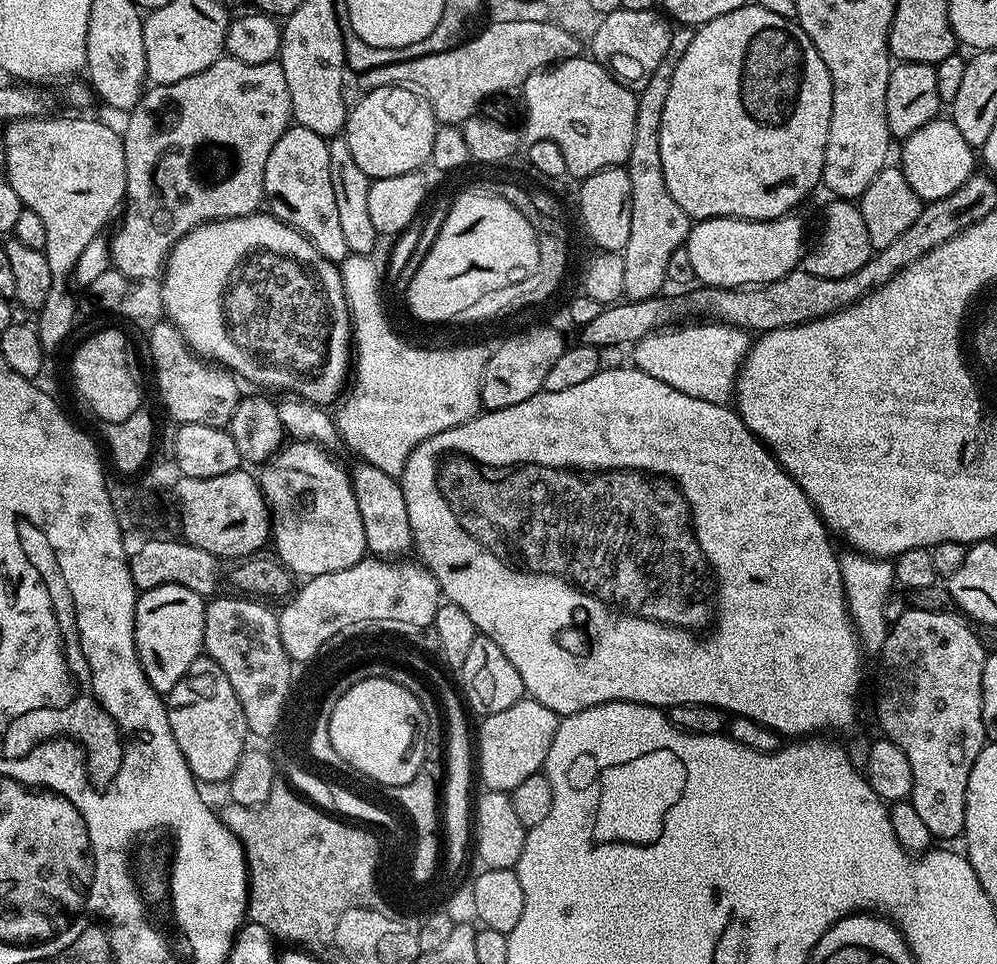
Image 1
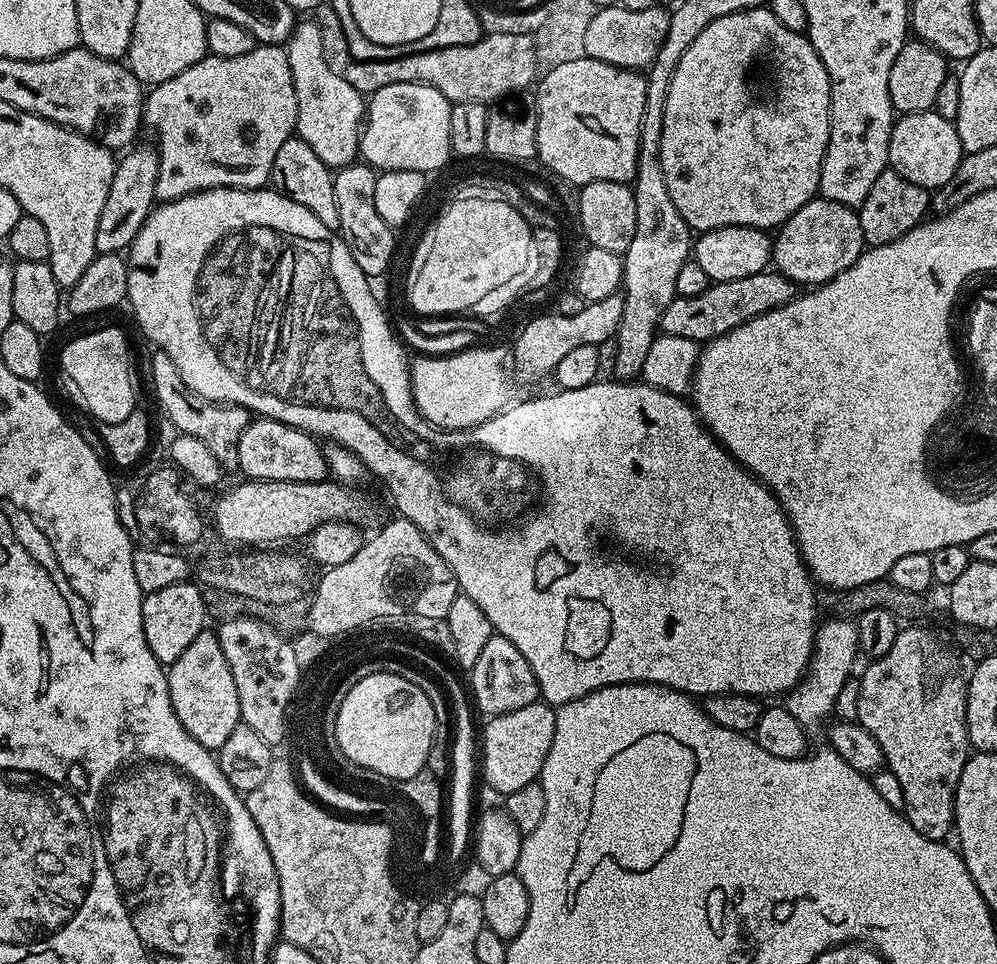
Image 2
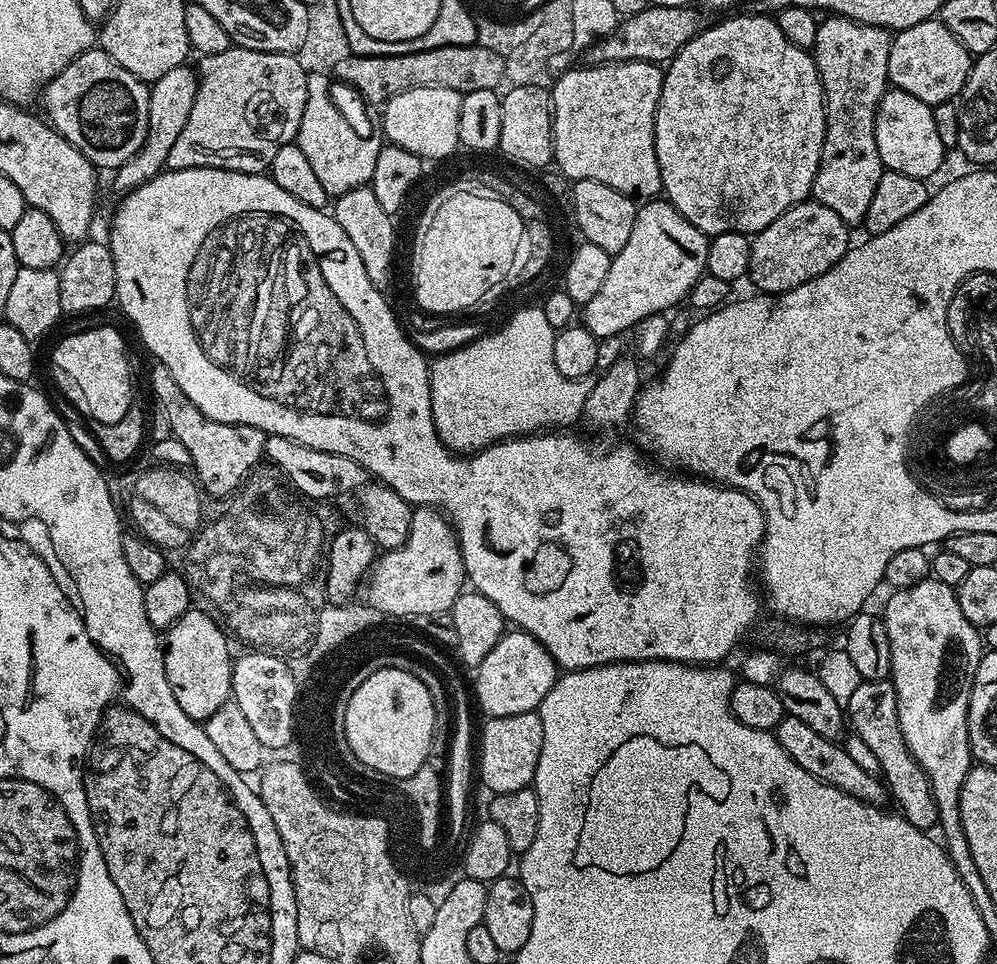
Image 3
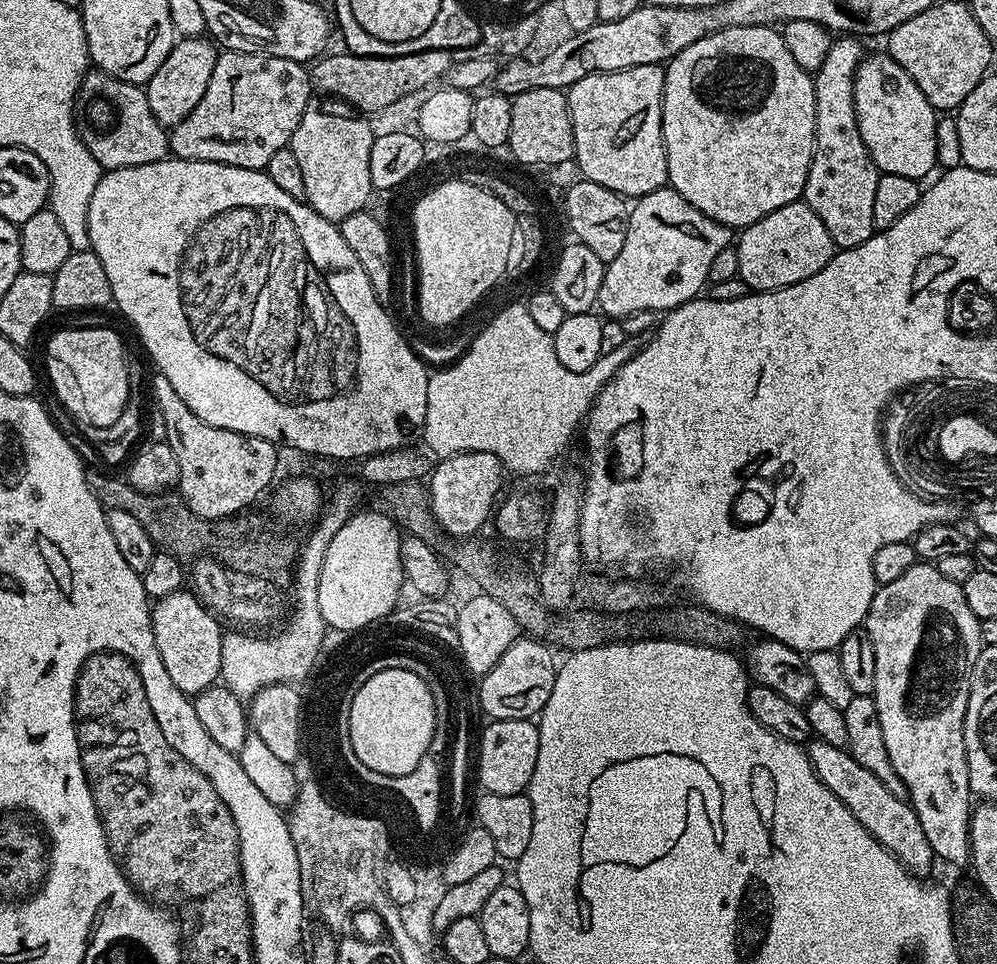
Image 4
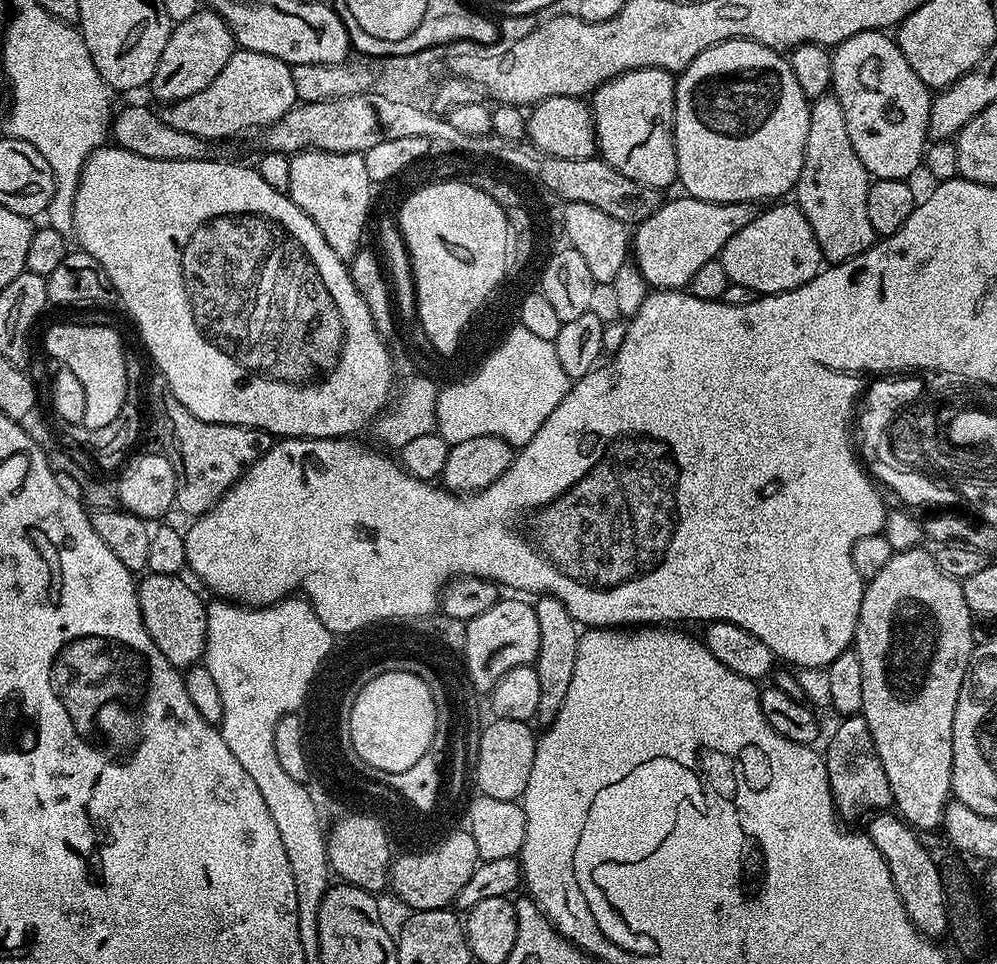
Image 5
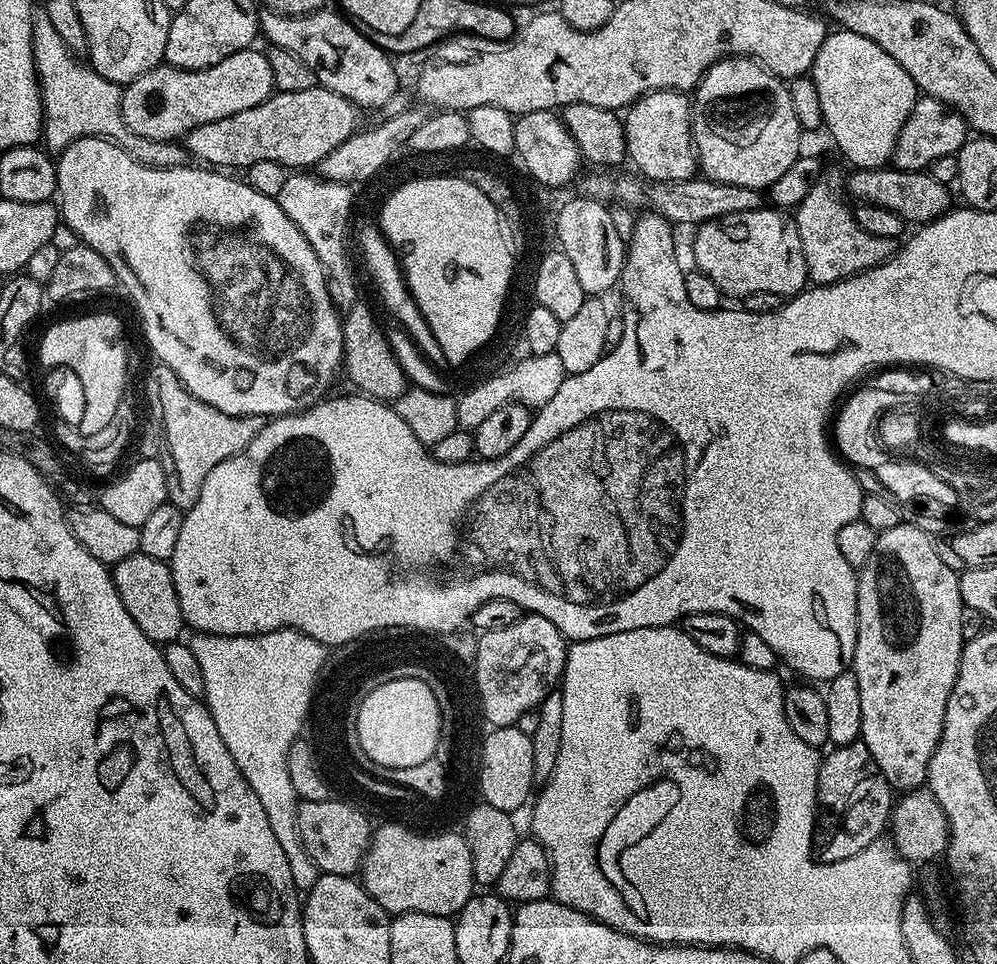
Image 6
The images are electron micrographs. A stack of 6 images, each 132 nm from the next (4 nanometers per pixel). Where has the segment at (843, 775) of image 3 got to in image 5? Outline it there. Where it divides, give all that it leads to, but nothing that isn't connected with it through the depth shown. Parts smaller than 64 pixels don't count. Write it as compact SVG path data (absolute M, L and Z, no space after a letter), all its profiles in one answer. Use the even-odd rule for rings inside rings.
M877 811L868 822L866 835L884 855L892 881L898 890L898 898L904 903L904 909L910 922L914 922L916 929L926 937L940 938L936 937L940 935L943 937L948 930L948 907L946 906L946 894L942 890L942 878L937 857L934 858L928 853L927 846L919 840L921 837L917 829L897 815L895 811Z

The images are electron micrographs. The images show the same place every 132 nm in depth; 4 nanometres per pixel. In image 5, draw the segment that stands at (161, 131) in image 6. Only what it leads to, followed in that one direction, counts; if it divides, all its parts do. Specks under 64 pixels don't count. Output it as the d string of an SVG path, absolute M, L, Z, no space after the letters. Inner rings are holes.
M237 50L233 52L230 62L222 66L222 74L218 74L206 90L198 90L198 94L190 94L190 98L171 101L162 115L174 130L213 142L240 136L251 128L263 130L278 122L278 118L285 116L297 103L291 64L270 54Z

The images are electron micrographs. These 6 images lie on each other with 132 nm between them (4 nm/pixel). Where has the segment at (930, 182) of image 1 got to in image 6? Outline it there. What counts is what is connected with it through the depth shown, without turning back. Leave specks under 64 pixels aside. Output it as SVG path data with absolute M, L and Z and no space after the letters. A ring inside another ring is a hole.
M843 30L829 31L810 75L814 86L818 86L824 128L836 139L837 150L853 164L853 169L885 167L918 99L914 78L878 42Z

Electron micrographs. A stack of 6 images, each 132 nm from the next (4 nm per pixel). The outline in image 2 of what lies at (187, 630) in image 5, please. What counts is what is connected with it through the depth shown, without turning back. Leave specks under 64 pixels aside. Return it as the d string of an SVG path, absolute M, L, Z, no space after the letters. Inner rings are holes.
M215 631L200 632L198 638L194 638L194 642L190 642L182 654L178 654L166 675L170 702L174 714L178 714L178 722L182 722L182 726L202 747L218 750L230 736L230 730L234 730L242 721L234 674L230 674L226 654L222 654Z

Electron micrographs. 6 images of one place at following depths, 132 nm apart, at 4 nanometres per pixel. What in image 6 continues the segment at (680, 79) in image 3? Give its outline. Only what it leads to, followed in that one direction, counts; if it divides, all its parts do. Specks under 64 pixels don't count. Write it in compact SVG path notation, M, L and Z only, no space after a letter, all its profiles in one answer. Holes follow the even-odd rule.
M727 56L701 78L690 100L692 110L692 143L696 150L698 168L707 179L730 186L771 188L794 162L800 159L802 129L794 115L794 102L790 102L788 84L769 72L762 64L746 56Z

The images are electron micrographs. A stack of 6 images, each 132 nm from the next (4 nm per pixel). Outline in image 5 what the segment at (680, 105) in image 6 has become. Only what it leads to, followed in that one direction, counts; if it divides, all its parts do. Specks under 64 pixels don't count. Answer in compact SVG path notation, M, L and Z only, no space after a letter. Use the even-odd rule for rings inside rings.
M639 68L607 80L590 96L599 155L614 170L651 188L667 190L677 183L677 77L661 68Z

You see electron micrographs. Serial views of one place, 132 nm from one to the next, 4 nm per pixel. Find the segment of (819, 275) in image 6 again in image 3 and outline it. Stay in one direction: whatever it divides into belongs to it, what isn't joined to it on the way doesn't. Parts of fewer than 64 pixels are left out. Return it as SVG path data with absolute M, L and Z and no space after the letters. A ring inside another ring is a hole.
M835 14L820 20L818 38L811 48L812 59L822 82L824 91L824 141L822 142L822 158L818 162L818 174L814 178L811 199L822 206L830 206L842 222L849 226L863 225L866 209L874 199L874 190L878 187L878 178L886 171L882 158L878 154L878 142L874 138L874 122L878 102L888 91L888 63L890 62L890 46L893 33L886 28L859 24L848 20L845 16Z

